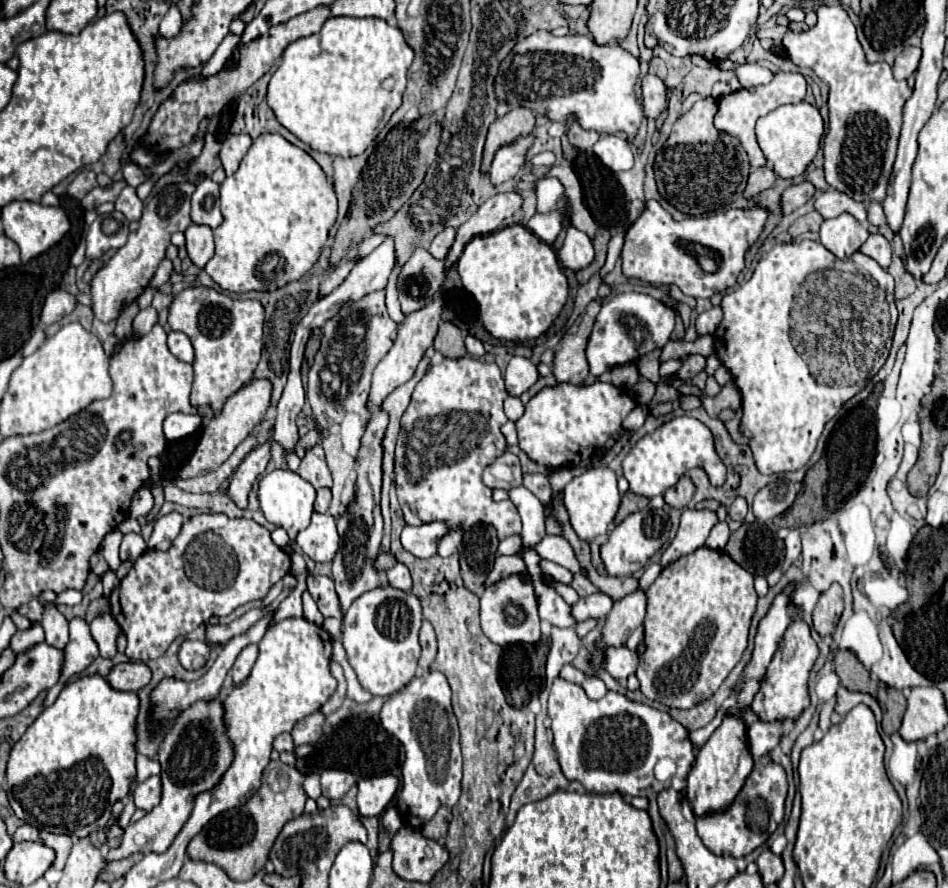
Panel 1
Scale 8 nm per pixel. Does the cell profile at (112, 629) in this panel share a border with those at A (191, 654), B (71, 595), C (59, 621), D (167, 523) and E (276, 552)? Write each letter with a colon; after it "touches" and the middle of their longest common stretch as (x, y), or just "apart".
A: apart
B: apart
C: apart
D: apart
E: touches (115, 620)

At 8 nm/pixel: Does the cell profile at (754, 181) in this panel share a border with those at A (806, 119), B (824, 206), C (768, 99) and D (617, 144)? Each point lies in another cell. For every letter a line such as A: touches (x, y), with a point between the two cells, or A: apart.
A: touches (772, 169)
B: apart
C: touches (758, 167)
D: apart

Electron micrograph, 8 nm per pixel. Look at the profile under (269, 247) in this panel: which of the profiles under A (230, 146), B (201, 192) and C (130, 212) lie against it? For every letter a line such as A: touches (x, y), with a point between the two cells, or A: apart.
A: touches (241, 160)
B: touches (219, 208)
C: apart

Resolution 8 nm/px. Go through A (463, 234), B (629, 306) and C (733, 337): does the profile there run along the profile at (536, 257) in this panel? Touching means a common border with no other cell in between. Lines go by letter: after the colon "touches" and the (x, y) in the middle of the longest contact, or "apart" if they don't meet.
A: touches (476, 236)
B: apart
C: apart

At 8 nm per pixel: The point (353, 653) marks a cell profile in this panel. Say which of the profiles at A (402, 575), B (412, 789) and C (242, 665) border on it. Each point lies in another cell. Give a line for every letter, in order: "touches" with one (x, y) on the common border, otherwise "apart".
A: touches (396, 588)
B: touches (402, 688)
C: apart

